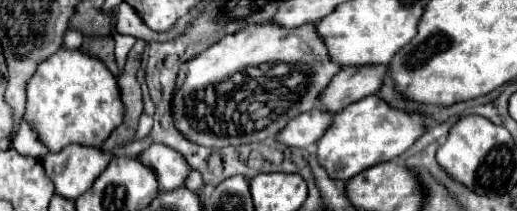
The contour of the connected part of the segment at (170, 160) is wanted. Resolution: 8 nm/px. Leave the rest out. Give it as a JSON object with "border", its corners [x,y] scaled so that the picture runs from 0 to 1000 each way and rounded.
{"border":[[[304,678],[292,687],[273,735],[273,763],[300,810],[304,858],[315,886],[315,905],[335,905],[335,896],[354,886],[358,848],[369,810],[362,754],[346,716],[338,716],[331,697],[304,687]]]}

